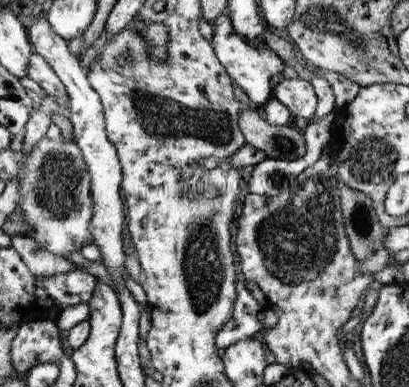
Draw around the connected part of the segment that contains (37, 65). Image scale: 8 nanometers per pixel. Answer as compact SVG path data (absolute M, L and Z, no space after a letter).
M36 52L32 53L31 70L30 73L28 73L28 78L37 82L40 85L40 88L46 92L47 96L68 100L68 110L64 112L64 115L69 116L70 108L67 87L64 86L59 75L55 73L55 69L43 55Z

